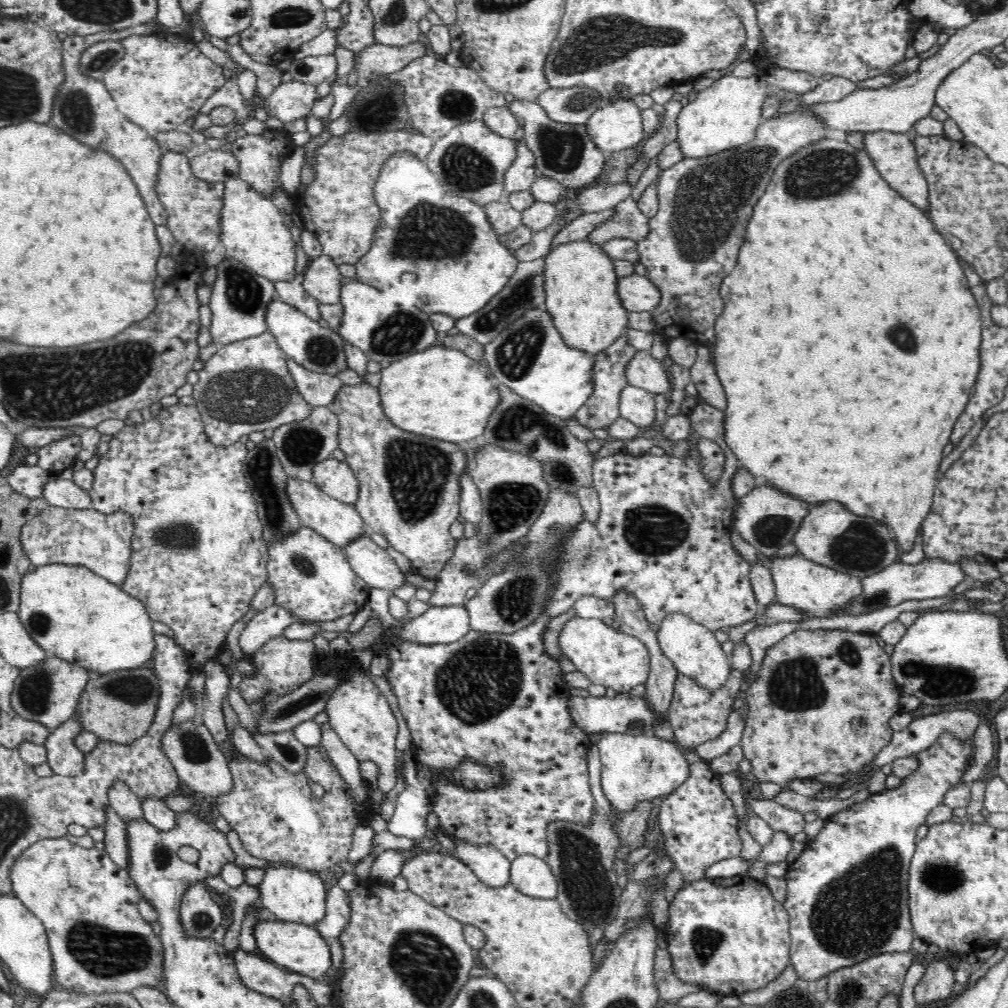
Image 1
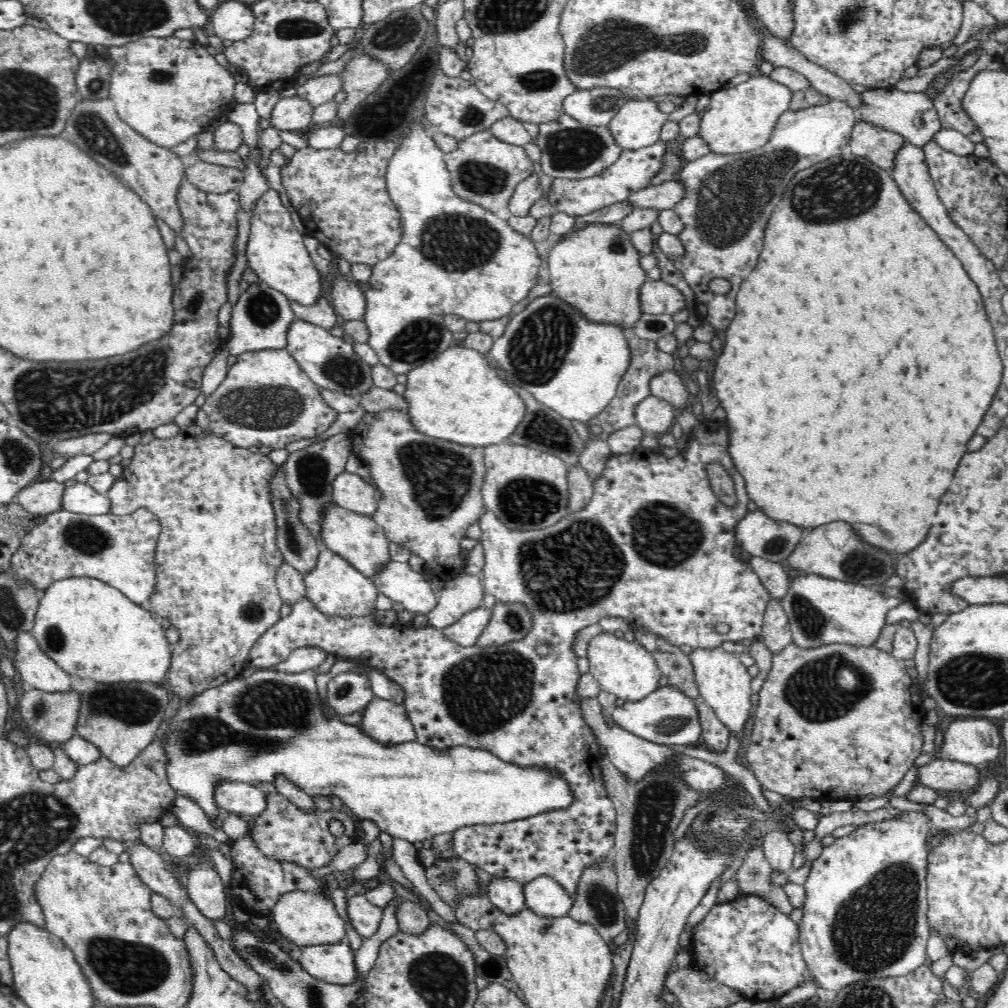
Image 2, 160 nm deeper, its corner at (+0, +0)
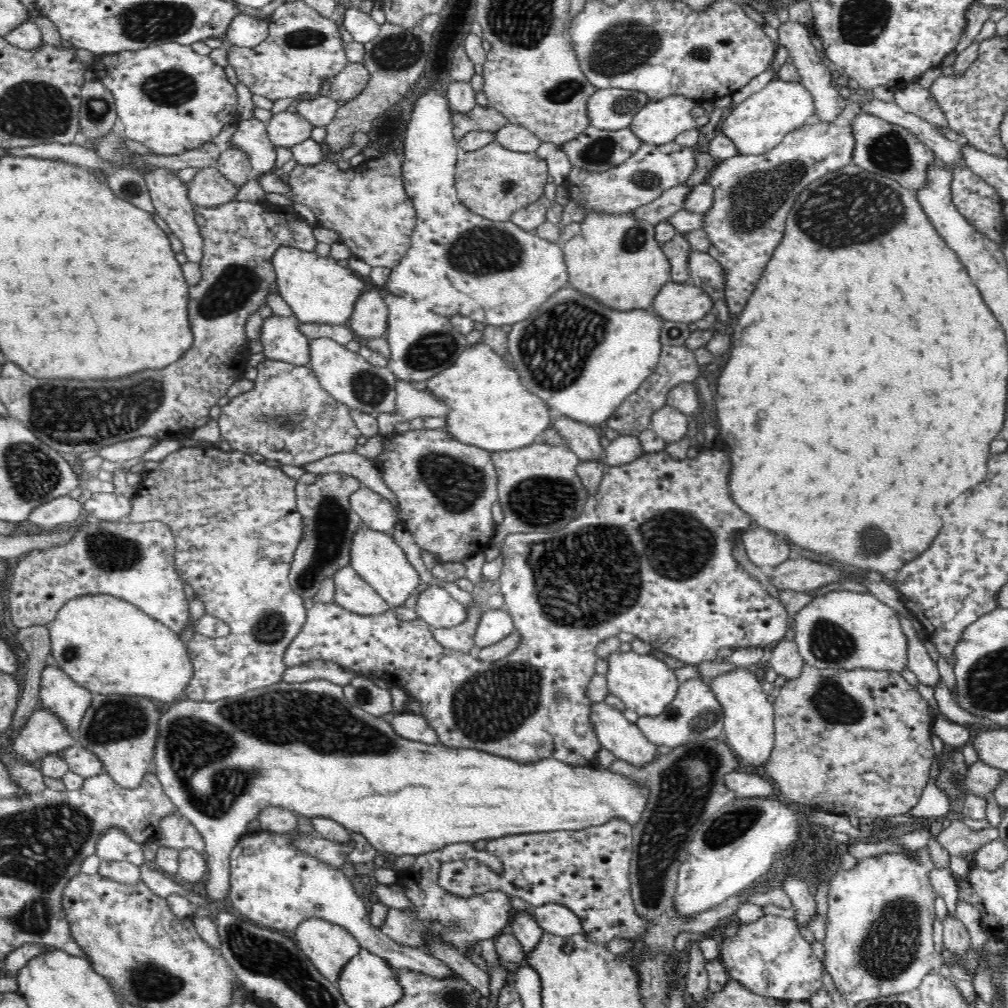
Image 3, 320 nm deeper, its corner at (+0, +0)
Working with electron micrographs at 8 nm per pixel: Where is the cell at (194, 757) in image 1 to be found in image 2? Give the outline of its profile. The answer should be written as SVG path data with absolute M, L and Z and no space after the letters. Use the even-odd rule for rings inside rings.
M225 777L213 782L216 787L214 802L229 812L238 814L258 813L263 811L262 790L250 786L242 780L230 782Z

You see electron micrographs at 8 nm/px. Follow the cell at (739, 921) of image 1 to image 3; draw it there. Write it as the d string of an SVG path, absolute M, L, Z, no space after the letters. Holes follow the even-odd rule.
M762 916L756 924L742 924L736 940L720 944L724 966L735 982L755 995L783 1002L805 1000L814 996L822 987L822 968L810 942L800 933L794 918Z

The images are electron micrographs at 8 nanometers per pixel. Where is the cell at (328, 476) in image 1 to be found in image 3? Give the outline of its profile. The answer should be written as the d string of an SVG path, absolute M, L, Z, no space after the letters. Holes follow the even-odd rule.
M361 485L349 498L351 510L356 512L368 528L377 529L378 532L392 532L398 516L392 503L380 494L372 492Z

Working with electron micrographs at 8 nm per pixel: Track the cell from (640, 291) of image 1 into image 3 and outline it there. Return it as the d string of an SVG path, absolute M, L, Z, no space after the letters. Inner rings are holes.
M667 282L658 290L651 301L654 312L668 321L693 326L714 309L708 294L698 286L686 283Z

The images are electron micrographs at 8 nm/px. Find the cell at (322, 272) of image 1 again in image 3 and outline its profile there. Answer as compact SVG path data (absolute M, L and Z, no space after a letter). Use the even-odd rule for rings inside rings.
M366 290L358 296L354 304L354 312L350 316L350 328L359 341L364 338L386 339L388 330L388 307L380 292Z

